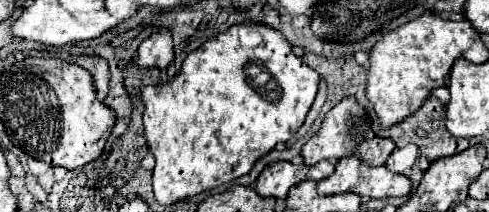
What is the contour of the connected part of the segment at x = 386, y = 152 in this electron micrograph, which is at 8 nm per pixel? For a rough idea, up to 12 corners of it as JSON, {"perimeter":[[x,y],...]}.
{"perimeter":[[342,100],[302,146],[308,166],[356,156],[382,166],[396,146]]}

